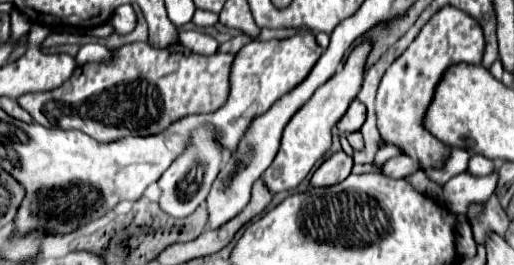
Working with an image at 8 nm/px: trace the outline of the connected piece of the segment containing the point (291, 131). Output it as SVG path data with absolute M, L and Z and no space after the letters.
M365 40L359 46L355 46L351 54L347 56L345 64L341 66L341 72L337 72L335 76L331 76L331 80L319 86L315 94L301 106L301 110L289 120L289 124L285 126L283 138L281 138L279 154L269 166L269 170L263 174L263 180L271 192L283 192L283 190L291 190L299 186L307 178L311 168L331 148L331 138L333 138L331 130L341 120L341 116L347 112L353 98L359 94L359 88L363 86L363 78L365 78L365 64L367 64L371 50L373 50L371 40Z

